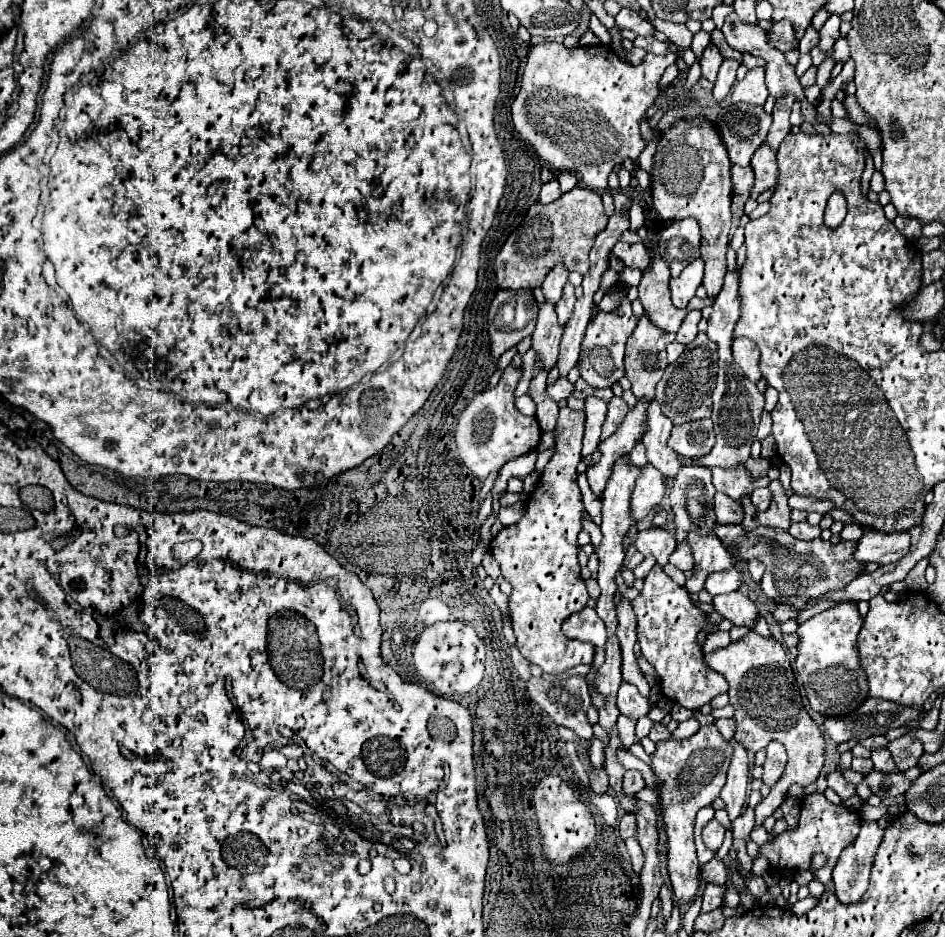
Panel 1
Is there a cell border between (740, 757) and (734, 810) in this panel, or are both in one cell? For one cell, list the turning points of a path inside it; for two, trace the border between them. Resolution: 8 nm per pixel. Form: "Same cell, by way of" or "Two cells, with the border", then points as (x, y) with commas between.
Same cell, by way of (738, 783)

